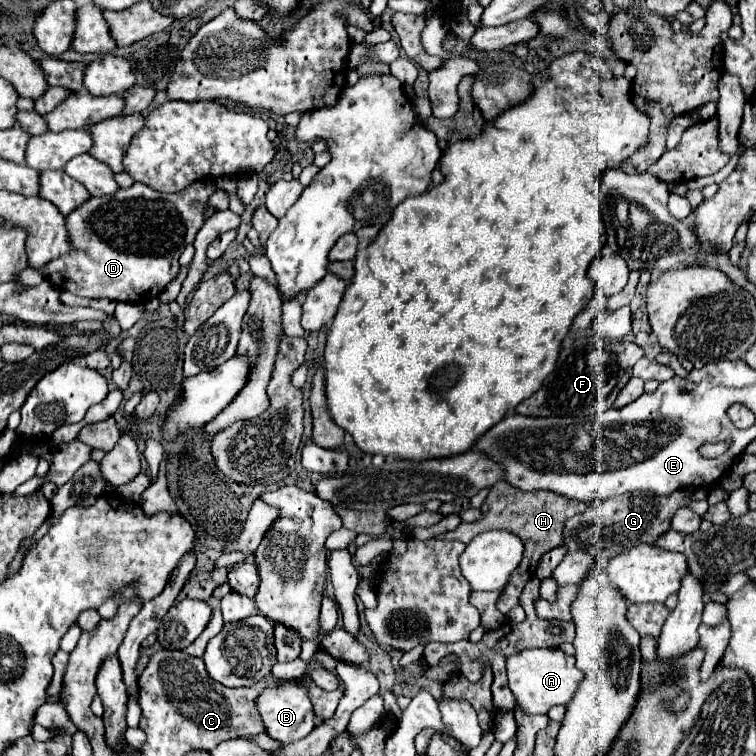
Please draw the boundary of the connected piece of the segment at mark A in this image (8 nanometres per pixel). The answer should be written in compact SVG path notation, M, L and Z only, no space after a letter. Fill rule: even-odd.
M522 650L506 662L510 690L516 696L520 708L528 714L546 714L556 704L568 704L576 694L576 688L584 680L584 674L574 666L574 658L562 654L562 650Z

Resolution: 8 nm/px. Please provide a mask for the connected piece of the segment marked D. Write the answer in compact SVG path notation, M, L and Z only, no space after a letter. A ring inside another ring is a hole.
M134 182L126 190L118 190L112 196L100 196L82 204L76 212L66 218L68 234L76 252L52 260L48 268L42 268L42 274L58 290L68 290L84 298L108 298L114 302L134 302L146 304L148 300L162 294L166 284L178 274L178 258L188 242L194 240L196 232L204 224L204 208L208 206L208 196L216 190L214 182L194 182L188 188L172 194L156 192L144 184Z

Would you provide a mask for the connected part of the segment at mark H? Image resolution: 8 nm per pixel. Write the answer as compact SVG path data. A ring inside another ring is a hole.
M500 480L490 488L490 494L482 504L482 512L484 512L482 520L472 522L472 524L460 524L456 530L444 532L444 534L434 536L434 538L438 538L438 540L460 540L460 542L468 544L476 534L480 534L484 530L494 530L494 528L500 530L502 528L502 530L514 532L516 536L520 536L524 540L524 548L526 548L524 550L524 560L522 560L520 568L516 568L516 572L512 574L512 580L506 584L506 588L502 590L502 594L496 602L496 608L502 614L508 614L514 606L518 606L518 598L520 598L526 582L532 578L532 570L536 570L542 554L564 544L564 524L566 524L566 520L576 516L576 514L582 514L588 506L590 506L588 502L572 500L572 498L566 498L566 496L550 492L550 490L524 492L516 486Z

